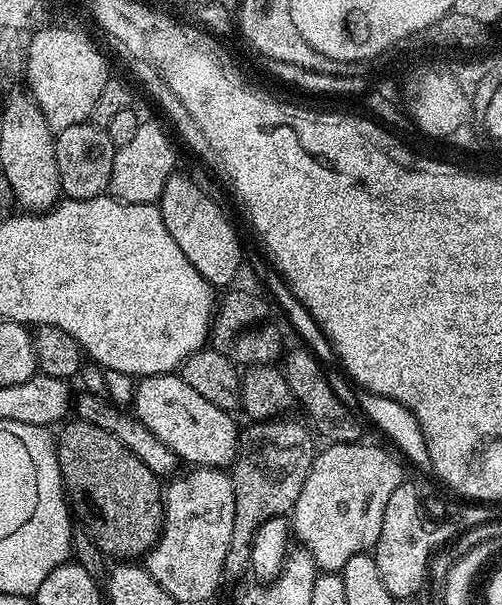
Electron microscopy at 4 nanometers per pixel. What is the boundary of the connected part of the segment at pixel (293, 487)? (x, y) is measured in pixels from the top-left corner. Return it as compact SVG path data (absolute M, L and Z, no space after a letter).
M278 416L268 421L254 421L239 434L239 449L231 467L235 488L235 528L231 532L231 548L227 548L226 575L246 573L251 560L251 544L259 524L280 518L292 511L299 492L311 472L315 457L314 435L304 421Z

